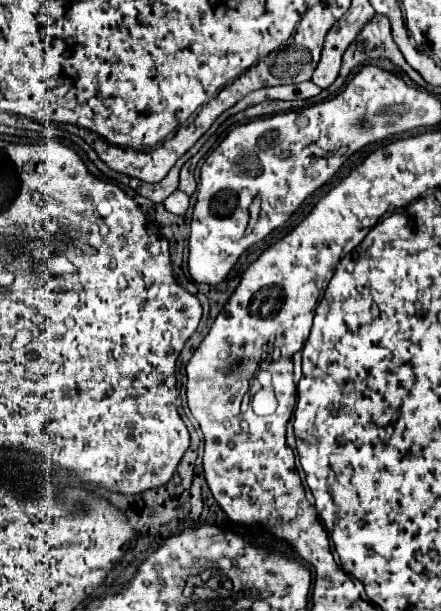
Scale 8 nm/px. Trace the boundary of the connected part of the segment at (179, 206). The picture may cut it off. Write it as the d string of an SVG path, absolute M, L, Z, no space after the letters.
M176 190L174 194L170 194L166 200L164 200L164 208L172 214L178 214L178 216L184 216L186 210L188 210L188 196L180 190Z

